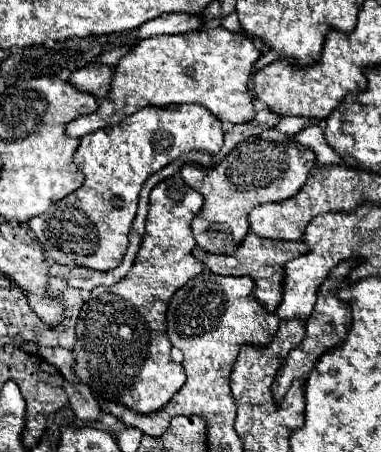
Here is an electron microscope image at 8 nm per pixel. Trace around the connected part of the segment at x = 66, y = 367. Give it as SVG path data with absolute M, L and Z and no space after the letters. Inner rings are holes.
M62 347L38 349L38 355L44 357L48 363L52 363L52 365L64 375L64 379L78 383L78 379L76 379L74 373L72 373L72 365L74 365L72 361L74 361L74 357L72 357L72 351L70 351L70 349L62 349Z

